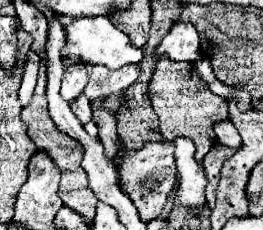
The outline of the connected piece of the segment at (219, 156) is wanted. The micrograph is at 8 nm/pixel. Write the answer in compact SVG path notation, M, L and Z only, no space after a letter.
M215 144L211 150L207 152L207 156L203 158L203 164L205 164L205 170L207 170L207 178L209 178L209 184L207 184L207 188L205 188L209 208L215 206L215 190L217 190L217 184L219 184L219 170L221 170L221 164L236 151L236 149Z

